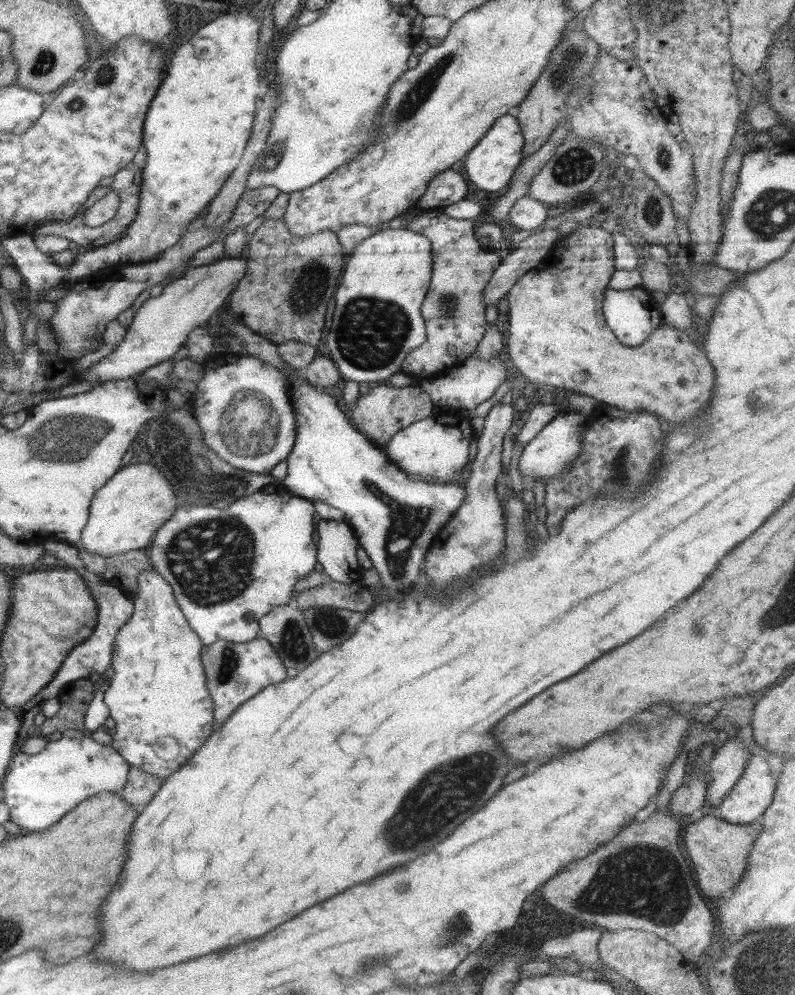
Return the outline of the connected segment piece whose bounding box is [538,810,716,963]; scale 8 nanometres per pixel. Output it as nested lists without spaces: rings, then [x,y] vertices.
[[[656,811],[642,821],[632,820],[624,824],[622,830],[606,844],[596,846],[588,856],[572,860],[572,864],[557,876],[540,886],[542,900],[566,916],[580,919],[581,922],[592,922],[603,926],[603,929],[632,929],[654,934],[666,940],[684,958],[692,963],[698,961],[704,950],[711,943],[714,927],[712,912],[704,906],[702,898],[696,892],[695,871],[689,864],[678,845],[680,816],[666,811]]]

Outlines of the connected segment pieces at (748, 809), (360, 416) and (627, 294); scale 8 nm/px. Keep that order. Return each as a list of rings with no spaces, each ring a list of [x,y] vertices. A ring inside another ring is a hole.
[[[753,755],[732,790],[718,804],[718,816],[732,824],[754,822],[770,807],[776,783],[769,762]]]
[[[379,383],[370,385],[370,390],[365,396],[359,396],[354,409],[348,411],[348,416],[364,436],[379,447],[383,447],[405,426],[433,416],[434,408],[430,396],[420,386],[413,384],[396,388],[389,383]]]
[[[608,287],[604,293],[604,305],[602,305],[603,318],[624,346],[639,347],[663,322],[659,305],[651,293],[642,287],[630,288],[630,290],[613,290]]]

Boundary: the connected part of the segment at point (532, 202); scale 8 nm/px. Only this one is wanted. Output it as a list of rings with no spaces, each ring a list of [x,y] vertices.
[[[526,194],[514,202],[508,217],[510,222],[521,230],[538,230],[549,217],[549,209],[548,204]]]

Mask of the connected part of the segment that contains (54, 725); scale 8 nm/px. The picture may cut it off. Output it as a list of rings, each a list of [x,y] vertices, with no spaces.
[[[79,678],[62,687],[57,695],[60,702],[59,711],[54,717],[45,719],[37,734],[45,738],[64,728],[78,728],[84,731],[89,698],[96,688],[97,686],[88,678]]]

